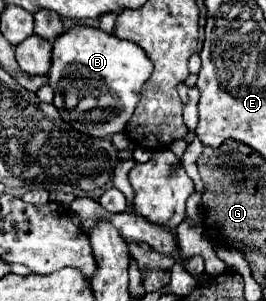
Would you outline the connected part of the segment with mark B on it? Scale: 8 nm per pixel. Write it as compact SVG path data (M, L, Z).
M75 25L53 41L49 69L49 85L55 91L53 105L73 129L93 137L109 137L125 129L151 71L149 57L135 43L97 27Z

